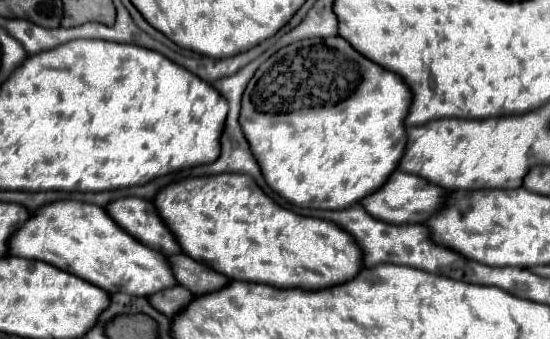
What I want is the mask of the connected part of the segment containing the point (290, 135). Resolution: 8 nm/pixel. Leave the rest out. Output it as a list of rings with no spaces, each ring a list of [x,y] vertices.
[[[309,38],[281,48],[259,66],[247,84],[239,120],[267,184],[277,194],[303,208],[341,210],[377,192],[397,170],[407,144],[405,118],[411,102],[411,88],[399,74],[367,60],[345,38]]]

